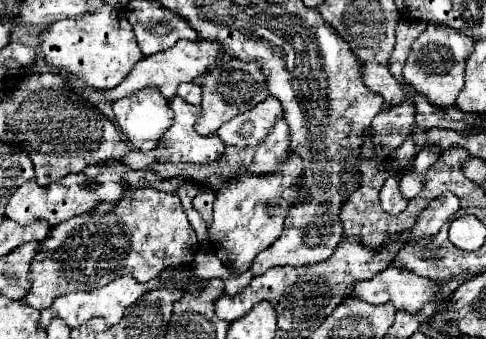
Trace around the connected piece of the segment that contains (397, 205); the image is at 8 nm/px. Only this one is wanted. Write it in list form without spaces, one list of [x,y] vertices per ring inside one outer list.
[[[389,177],[381,189],[381,207],[391,215],[399,215],[407,207],[407,199],[399,191],[399,181],[395,177]]]

